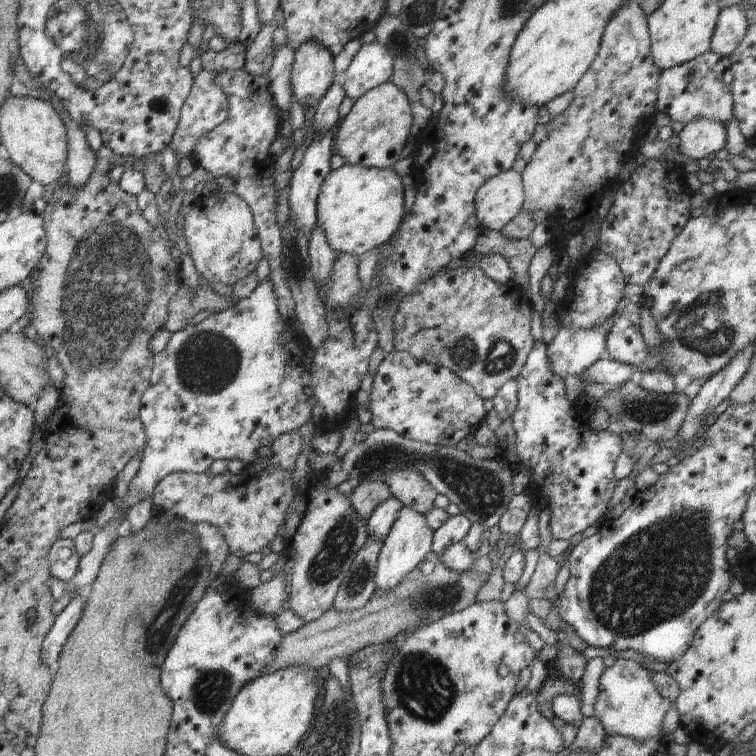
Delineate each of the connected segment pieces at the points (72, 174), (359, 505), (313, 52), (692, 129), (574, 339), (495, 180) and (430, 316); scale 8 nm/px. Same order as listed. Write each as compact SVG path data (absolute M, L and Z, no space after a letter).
M56 96L53 102L56 110L62 109L65 116L69 118L67 122L63 122L67 130L67 184L80 188L87 183L95 171L95 152L88 146L86 133L80 129L82 125L79 125L67 114Z
M361 482L352 493L348 494L347 500L360 518L365 521L376 510L379 504L392 496L390 487L386 482Z
M314 41L301 44L293 54L291 92L294 102L314 108L335 80L333 56Z
M700 117L685 124L678 138L680 152L692 160L717 159L726 146L727 132L721 122Z
M611 317L601 327L591 329L575 329L560 326L559 331L555 334L552 341L547 344L547 359L550 365L550 370L560 379L570 376L570 374L580 375L594 362L600 359L602 352L607 345L607 332L612 328Z
M513 168L488 179L475 196L475 211L482 229L501 232L523 209L524 199L521 174Z
M478 266L444 270L426 279L424 284L420 283L411 295L400 300L393 316L395 350L409 352L422 362L449 368L489 403L499 388L517 378L532 350L535 343L530 333L532 313L528 295L518 284L494 282Z

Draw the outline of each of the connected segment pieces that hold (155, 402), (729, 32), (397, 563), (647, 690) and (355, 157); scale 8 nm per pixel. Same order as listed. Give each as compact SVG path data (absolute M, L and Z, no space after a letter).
M270 279L260 281L255 290L247 298L239 299L232 308L227 308L219 313L212 313L208 318L198 324L188 324L185 329L171 333L170 340L166 348L154 355L154 366L151 370L151 377L148 388L144 391L141 398L141 407L139 418L142 421L145 430L145 447L143 448L143 457L140 460L140 469L131 480L126 496L121 499L121 508L126 511L133 508L135 504L150 498L154 492L155 486L170 473L205 473L209 466L222 458L222 460L241 460L244 464L253 463L258 459L258 448L264 448L271 442L274 442L282 433L298 431L298 428L306 422L312 421L313 407L311 396L308 391L305 379L307 378L306 369L302 366L305 348L300 341L297 341L297 334L294 334L292 325L284 320L277 307L277 296L273 291L273 284Z
M740 5L724 7L719 12L711 38L711 50L729 57L746 36L748 22Z
M403 506L398 511L388 536L382 542L375 574L377 589L386 590L398 586L401 580L426 558L431 551L432 541L433 530L427 525L425 516L413 508Z
M617 659L613 666L606 667L599 678L599 693L595 700L595 712L604 727L606 737L623 736L632 740L643 741L646 739L662 739L664 736L662 723L668 710L672 707L671 702L658 694L653 683L654 672L644 668L639 662L632 659Z
M388 81L354 101L351 111L334 129L333 148L349 165L390 169L400 159L412 126L411 102L394 83Z

